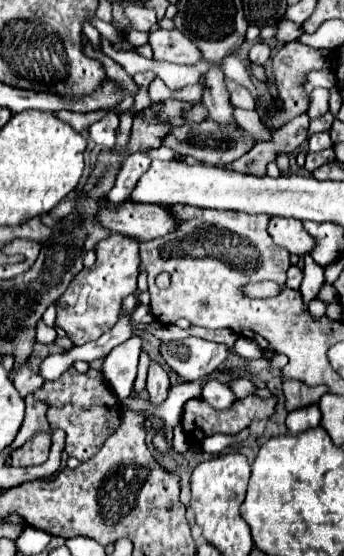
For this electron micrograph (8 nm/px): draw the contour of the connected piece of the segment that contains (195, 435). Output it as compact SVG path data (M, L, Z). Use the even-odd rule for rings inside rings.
M254 394L246 398L238 398L230 404L226 410L214 410L206 400L200 398L190 398L184 404L184 414L182 414L182 430L188 438L190 444L198 446L204 438L224 432L224 434L234 434L242 428L246 428L252 418L260 416L260 410L274 410L276 398L262 400Z

